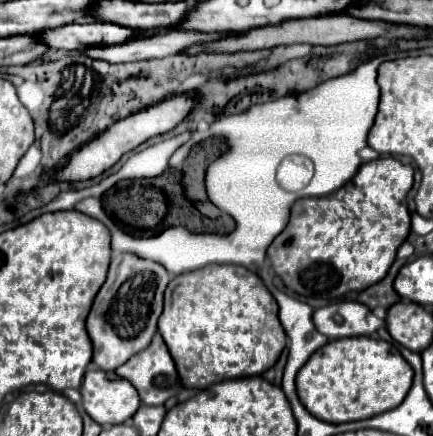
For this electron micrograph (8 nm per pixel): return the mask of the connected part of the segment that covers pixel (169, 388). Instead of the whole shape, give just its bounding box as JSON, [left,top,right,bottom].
[115,334,197,406]

